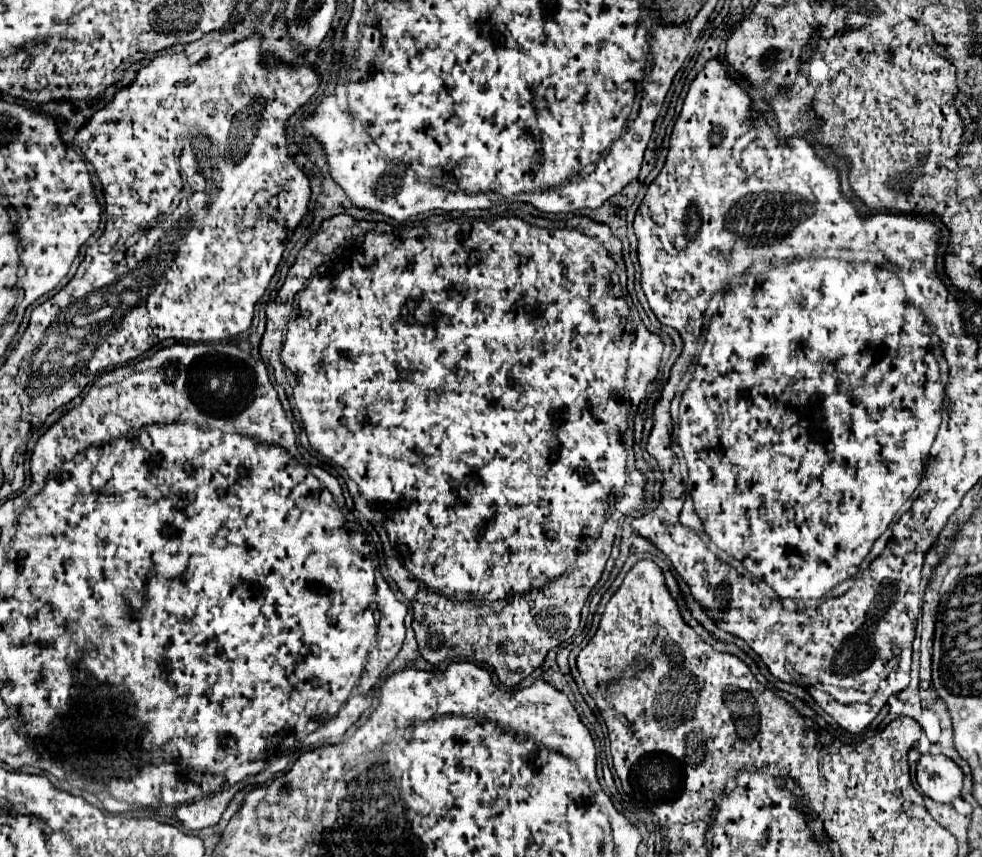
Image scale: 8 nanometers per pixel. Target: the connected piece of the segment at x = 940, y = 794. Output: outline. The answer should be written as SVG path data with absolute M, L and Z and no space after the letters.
M922 754L916 764L916 782L924 796L940 804L950 804L960 796L962 780L962 770L944 754Z

